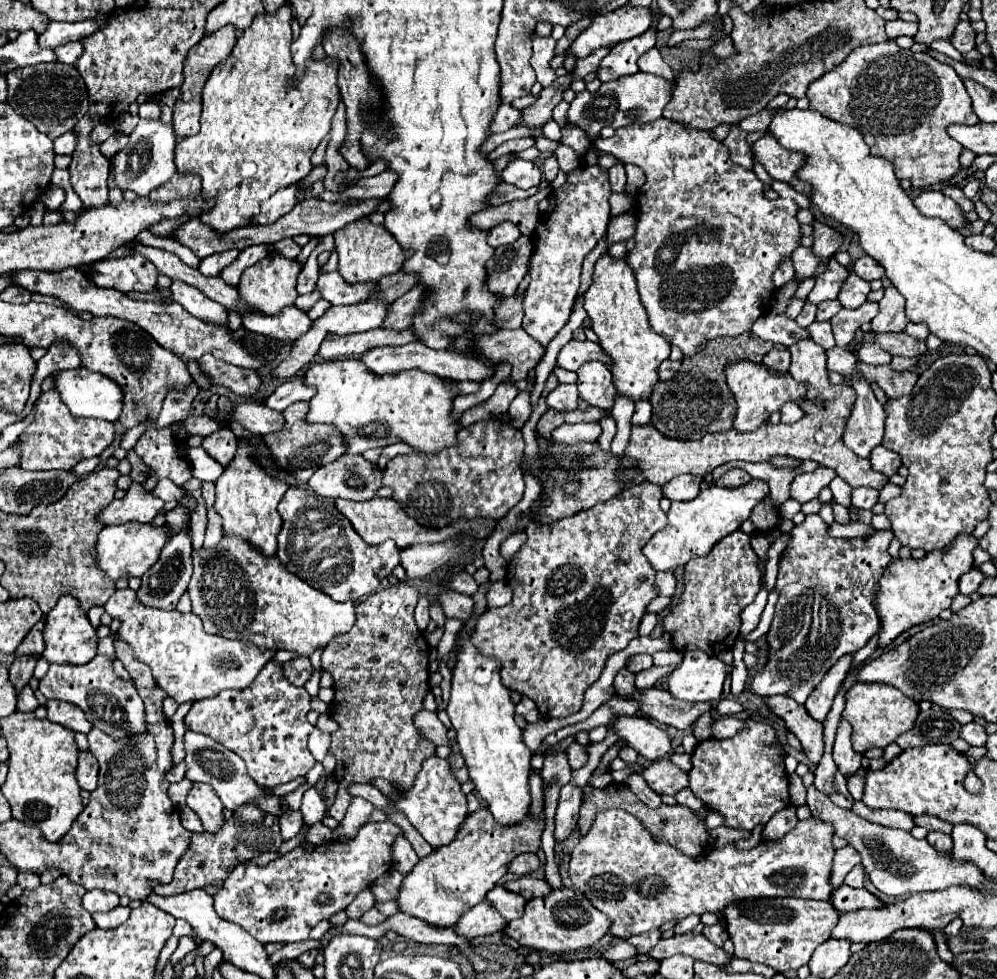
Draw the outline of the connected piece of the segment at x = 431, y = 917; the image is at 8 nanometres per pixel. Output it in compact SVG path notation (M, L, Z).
M486 807L474 811L462 823L456 841L442 849L436 849L432 857L420 859L414 871L404 877L404 885L398 895L400 911L420 917L430 925L456 925L464 915L464 909L478 905L486 897L486 893L500 883L500 879L508 873L510 861L518 853L536 853L542 847L540 835L544 827L544 811L538 819L528 813L528 817L518 825L500 825L498 821L494 821L492 813Z

